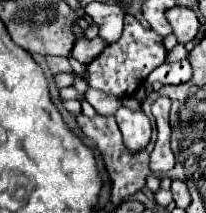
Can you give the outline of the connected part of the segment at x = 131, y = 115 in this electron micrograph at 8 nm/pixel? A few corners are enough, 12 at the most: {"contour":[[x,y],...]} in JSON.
{"contour":[[119,108],[117,124],[129,152],[141,152],[151,138],[143,110]]}

